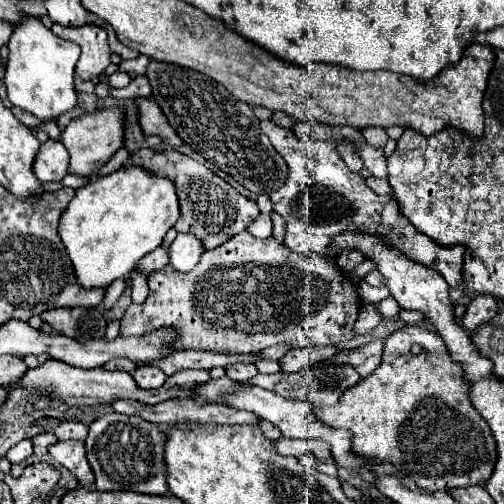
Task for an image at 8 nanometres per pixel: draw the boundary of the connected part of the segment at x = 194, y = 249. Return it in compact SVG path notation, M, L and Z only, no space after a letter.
M177 234L175 242L169 246L171 266L179 272L189 272L199 262L199 256L205 252L203 240L191 234Z

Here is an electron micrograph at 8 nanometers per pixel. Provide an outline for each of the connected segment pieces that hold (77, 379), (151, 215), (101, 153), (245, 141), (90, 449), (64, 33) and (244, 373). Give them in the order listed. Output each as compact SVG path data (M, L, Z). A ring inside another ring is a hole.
M47 360L45 364L27 370L27 374L21 378L19 386L27 388L29 392L49 394L71 406L93 406L93 404L115 402L115 400L123 400L123 398L155 406L155 404L161 404L161 402L173 400L173 398L191 398L191 392L187 392L187 388L191 388L191 384L205 384L209 378L211 376L207 370L183 370L183 372L173 374L171 378L167 378L167 382L161 388L143 390L135 384L133 376L127 372L109 372L105 368L85 370L85 368L71 366L71 364L63 364L61 360Z
M123 166L75 192L61 216L59 236L75 266L79 284L83 288L105 288L113 280L125 278L145 254L155 250L177 218L179 200L171 180L151 176L139 166Z
M105 108L95 110L91 114L83 114L69 122L65 132L61 134L61 142L71 154L69 172L79 176L91 176L93 168L101 168L119 148L125 146L125 112L123 108Z
M151 60L147 66L147 76L155 102L161 106L169 124L187 146L191 146L225 174L239 180L249 192L269 194L285 184L287 166L261 132L259 120L249 104L233 98L225 86L209 76L195 70L185 72L185 68L177 64Z
M117 412L105 414L89 426L85 448L99 492L131 490L159 496L169 492L163 462L163 430L159 426L149 424L139 416L117 416Z
M53 24L51 28L59 38L71 40L81 48L81 56L75 68L75 74L83 80L91 80L93 76L99 76L105 72L105 68L111 64L111 50L107 46L107 32L101 26L79 26L79 28L67 28Z
M233 364L233 366L227 366L227 376L235 382L249 382L253 376L257 376L259 370L253 366L253 364Z

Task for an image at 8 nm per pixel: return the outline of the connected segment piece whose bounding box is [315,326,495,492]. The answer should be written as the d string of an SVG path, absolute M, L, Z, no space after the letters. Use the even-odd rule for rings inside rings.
M405 326L385 340L383 362L377 370L373 370L373 374L363 378L357 386L345 390L337 404L329 408L315 408L315 414L319 420L323 420L333 428L349 430L353 434L355 454L365 458L375 458L381 462L387 460L399 464L399 470L405 472L409 478L413 478L415 484L423 490L435 492L435 490L447 490L457 486L467 488L479 482L485 484L493 474L493 466L495 466L493 434L485 424L485 420L469 402L467 388L469 386L463 380L463 370L459 368L457 362L451 360L443 340L435 332L417 326ZM415 342L425 346L425 352L413 354L411 346Z

